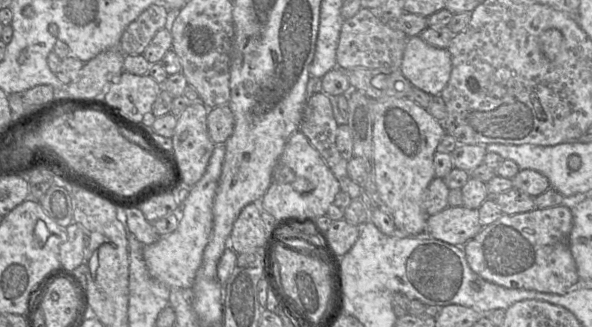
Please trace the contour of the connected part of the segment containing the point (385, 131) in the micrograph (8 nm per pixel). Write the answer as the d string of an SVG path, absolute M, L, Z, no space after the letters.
M382 98L372 101L373 114L373 168L374 182L379 196L388 213L392 216L396 231L407 236L418 236L426 231L427 215L423 210L423 200L429 184L435 177L433 158L437 145L445 135L442 122L408 98Z

